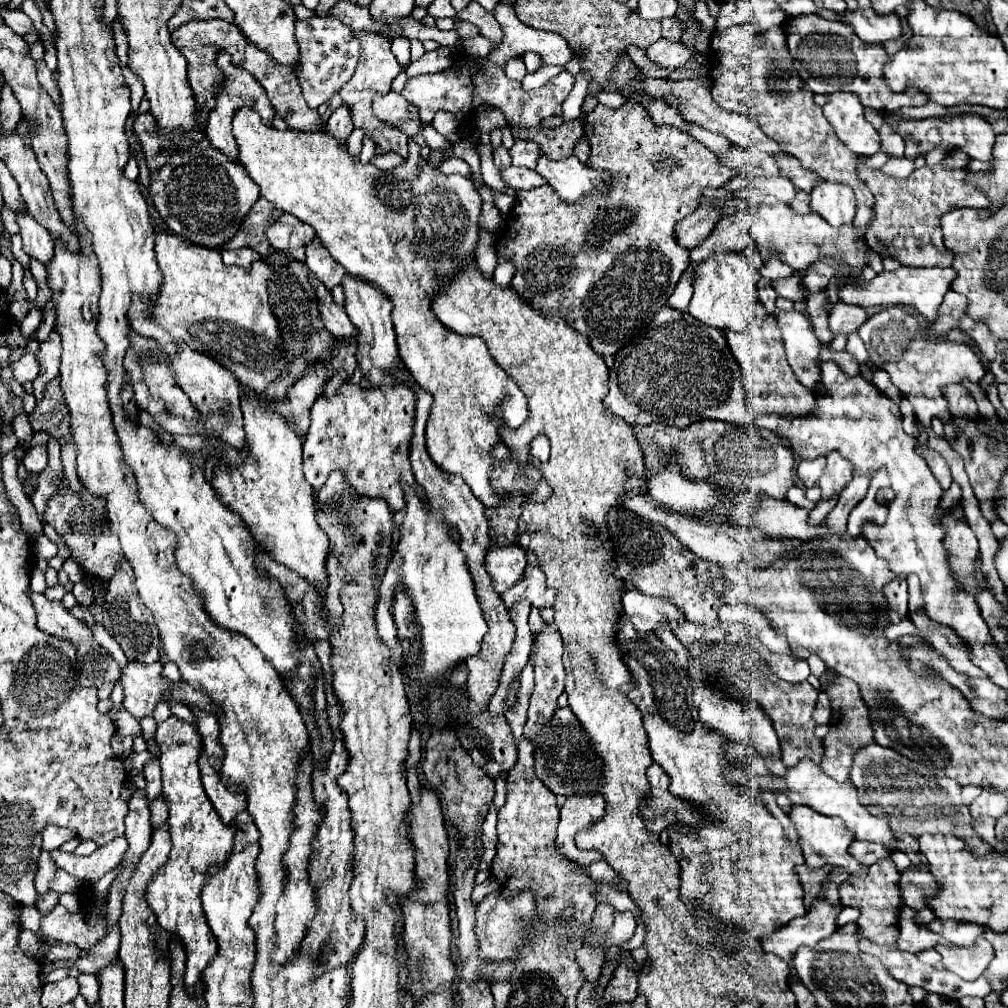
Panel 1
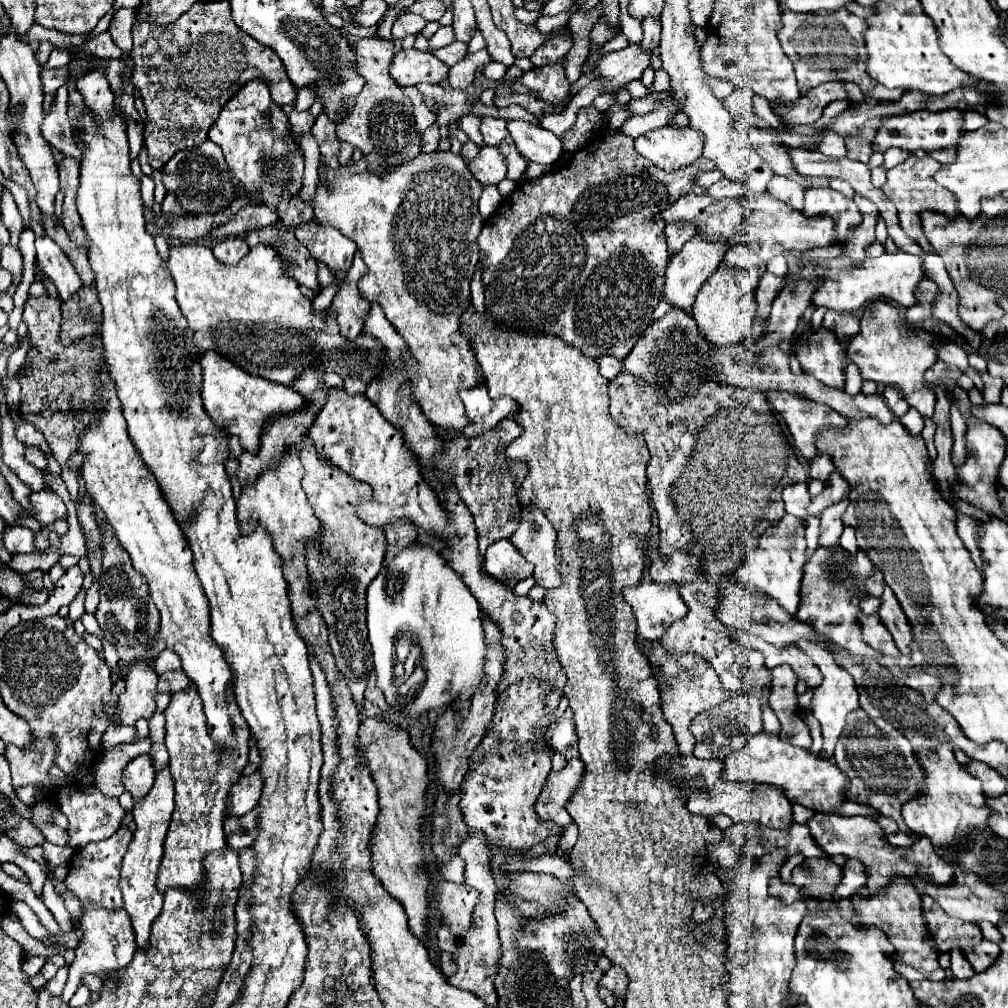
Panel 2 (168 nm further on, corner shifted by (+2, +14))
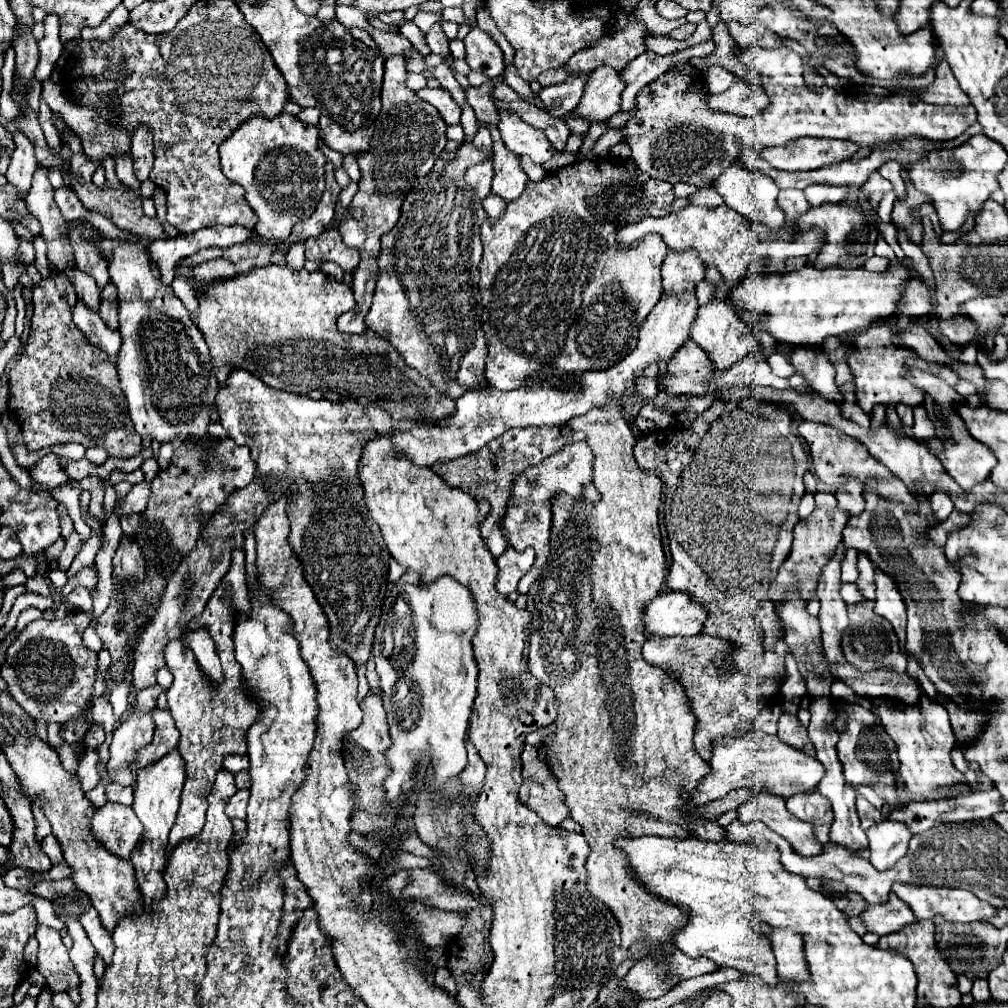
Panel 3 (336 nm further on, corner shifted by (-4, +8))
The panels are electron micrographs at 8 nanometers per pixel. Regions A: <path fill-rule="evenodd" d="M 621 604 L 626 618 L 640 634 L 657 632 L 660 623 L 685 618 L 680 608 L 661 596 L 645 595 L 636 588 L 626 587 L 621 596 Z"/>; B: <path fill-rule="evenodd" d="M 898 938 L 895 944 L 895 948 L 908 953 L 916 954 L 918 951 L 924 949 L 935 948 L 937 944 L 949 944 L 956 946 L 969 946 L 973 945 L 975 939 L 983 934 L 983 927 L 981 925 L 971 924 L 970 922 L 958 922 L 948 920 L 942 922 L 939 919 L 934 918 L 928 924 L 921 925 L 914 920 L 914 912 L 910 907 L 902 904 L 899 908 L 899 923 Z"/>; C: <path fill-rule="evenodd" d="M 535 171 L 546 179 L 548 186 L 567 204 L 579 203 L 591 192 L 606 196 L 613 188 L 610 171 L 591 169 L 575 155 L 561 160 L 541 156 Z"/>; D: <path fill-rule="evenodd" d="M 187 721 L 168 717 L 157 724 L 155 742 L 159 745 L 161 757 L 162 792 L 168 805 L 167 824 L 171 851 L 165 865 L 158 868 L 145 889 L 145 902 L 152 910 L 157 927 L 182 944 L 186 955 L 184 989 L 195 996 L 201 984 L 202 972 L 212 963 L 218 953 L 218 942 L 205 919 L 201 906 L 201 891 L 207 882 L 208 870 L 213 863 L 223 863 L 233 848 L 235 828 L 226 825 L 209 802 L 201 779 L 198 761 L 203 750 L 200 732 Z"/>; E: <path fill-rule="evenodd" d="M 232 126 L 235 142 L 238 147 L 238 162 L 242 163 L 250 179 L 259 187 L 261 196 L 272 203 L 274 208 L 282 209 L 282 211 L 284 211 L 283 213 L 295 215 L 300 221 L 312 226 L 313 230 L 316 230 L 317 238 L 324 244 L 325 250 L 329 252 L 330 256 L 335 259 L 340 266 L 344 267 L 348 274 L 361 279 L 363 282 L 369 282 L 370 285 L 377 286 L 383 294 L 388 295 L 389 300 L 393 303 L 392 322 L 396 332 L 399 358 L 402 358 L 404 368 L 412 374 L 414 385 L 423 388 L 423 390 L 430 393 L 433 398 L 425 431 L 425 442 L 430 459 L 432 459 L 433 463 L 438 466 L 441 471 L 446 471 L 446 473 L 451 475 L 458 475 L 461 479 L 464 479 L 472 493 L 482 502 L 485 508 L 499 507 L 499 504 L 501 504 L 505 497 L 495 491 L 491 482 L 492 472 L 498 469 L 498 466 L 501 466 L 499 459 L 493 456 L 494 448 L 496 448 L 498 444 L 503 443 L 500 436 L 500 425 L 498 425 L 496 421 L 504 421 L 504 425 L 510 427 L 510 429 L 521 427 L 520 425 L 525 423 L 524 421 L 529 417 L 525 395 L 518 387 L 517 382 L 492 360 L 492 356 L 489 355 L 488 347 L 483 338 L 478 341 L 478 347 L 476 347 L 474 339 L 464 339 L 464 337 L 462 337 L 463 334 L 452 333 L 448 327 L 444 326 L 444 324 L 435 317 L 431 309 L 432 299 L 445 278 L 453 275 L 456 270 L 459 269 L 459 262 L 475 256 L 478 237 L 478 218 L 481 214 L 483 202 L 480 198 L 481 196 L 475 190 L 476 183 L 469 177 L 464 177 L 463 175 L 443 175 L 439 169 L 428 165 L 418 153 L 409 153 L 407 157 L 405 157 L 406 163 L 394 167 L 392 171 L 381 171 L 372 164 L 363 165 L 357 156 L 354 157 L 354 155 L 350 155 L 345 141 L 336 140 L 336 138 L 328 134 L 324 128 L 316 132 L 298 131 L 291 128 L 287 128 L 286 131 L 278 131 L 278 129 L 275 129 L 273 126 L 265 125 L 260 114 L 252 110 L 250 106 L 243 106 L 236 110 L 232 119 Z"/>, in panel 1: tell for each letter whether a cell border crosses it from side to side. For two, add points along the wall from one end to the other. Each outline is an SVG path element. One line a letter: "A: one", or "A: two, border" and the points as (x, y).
A: one
B: two, border (923, 925), (937, 933), (947, 943)
C: one
D: one
E: one

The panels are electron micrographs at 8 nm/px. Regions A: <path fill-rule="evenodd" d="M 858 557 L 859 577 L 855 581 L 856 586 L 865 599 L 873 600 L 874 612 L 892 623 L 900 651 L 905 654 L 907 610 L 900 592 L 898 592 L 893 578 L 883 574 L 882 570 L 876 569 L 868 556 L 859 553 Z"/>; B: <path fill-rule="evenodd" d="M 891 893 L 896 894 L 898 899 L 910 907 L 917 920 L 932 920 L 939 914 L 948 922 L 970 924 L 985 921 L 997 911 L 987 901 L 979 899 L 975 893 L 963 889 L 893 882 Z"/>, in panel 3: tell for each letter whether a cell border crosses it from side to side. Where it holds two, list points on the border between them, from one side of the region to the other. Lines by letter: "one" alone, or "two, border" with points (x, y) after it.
A: two, border (876, 569), (875, 584), (874, 599)
B: one

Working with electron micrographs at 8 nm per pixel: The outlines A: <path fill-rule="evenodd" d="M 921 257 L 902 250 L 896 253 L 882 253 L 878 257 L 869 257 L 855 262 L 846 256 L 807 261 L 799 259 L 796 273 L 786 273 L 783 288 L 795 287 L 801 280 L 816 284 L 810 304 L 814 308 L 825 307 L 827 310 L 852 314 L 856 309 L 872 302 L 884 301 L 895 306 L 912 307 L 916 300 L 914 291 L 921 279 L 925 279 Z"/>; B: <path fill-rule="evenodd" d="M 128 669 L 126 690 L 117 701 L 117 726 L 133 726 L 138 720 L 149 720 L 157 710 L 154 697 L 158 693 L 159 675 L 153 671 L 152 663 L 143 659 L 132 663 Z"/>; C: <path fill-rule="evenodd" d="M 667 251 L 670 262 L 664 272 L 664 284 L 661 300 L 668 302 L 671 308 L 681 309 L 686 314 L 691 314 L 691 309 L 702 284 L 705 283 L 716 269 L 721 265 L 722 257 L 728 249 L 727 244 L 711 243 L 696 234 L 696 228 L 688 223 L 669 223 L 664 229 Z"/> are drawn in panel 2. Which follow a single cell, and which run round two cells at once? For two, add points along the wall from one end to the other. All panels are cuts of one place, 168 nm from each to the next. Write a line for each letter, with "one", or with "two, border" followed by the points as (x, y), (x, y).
A: one
B: one
C: two, border (695, 234), (682, 246), (671, 257)

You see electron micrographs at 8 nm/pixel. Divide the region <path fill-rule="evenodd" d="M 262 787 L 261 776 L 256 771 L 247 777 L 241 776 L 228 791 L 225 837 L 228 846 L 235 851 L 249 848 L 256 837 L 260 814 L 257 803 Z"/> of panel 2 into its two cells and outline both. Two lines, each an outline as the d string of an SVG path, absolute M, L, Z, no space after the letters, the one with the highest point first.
M258 772L241 776L228 791L227 816L243 816L255 809L261 795L262 779Z
M256 806L243 816L227 816L225 818L225 837L228 846L235 851L249 848L256 837L256 826L260 808Z

